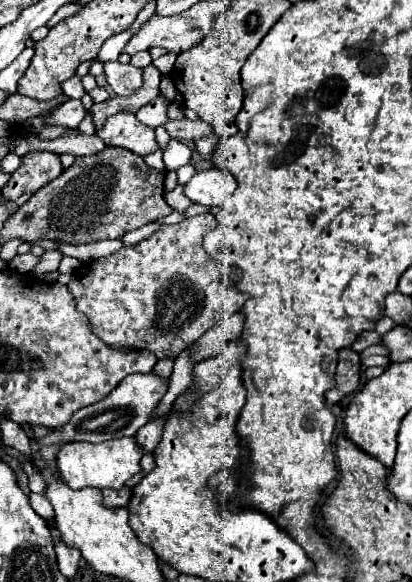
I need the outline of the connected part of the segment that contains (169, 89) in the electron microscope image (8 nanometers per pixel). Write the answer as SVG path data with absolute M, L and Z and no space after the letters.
M163 76L163 78L161 78L161 94L163 94L169 102L173 102L173 98L177 96L177 88L175 88L175 84L173 84L173 80L171 80L169 76Z

